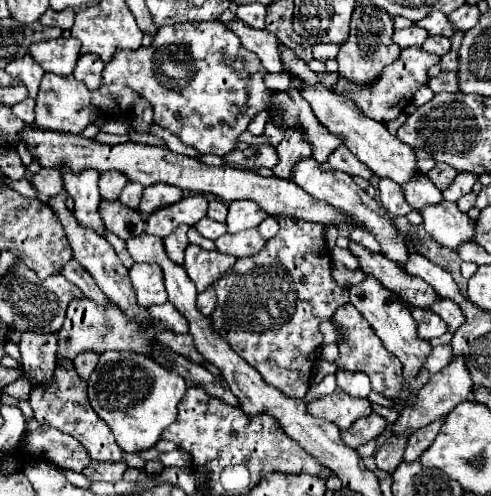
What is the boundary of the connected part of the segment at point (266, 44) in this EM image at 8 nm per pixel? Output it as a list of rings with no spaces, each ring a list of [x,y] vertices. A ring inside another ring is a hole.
[[[240,18],[226,22],[226,28],[230,28],[234,34],[238,34],[238,38],[242,40],[242,46],[246,50],[254,52],[262,60],[262,64],[268,72],[286,70],[278,56],[278,42],[276,42],[274,34],[270,34],[268,30],[256,30],[252,26],[244,24]]]

